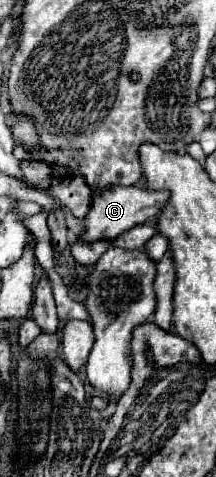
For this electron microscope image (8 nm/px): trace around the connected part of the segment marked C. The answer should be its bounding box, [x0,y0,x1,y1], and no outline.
[78,186,168,244]

